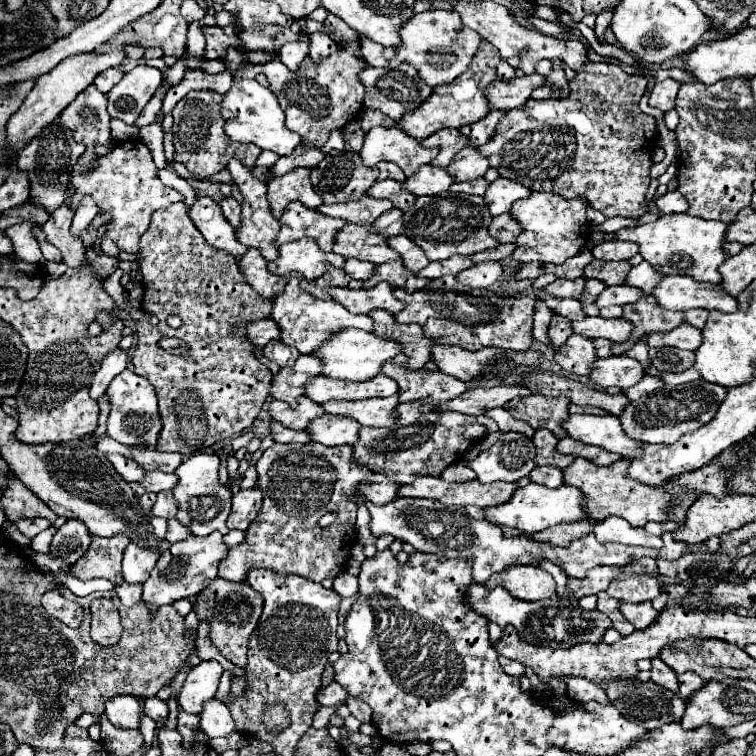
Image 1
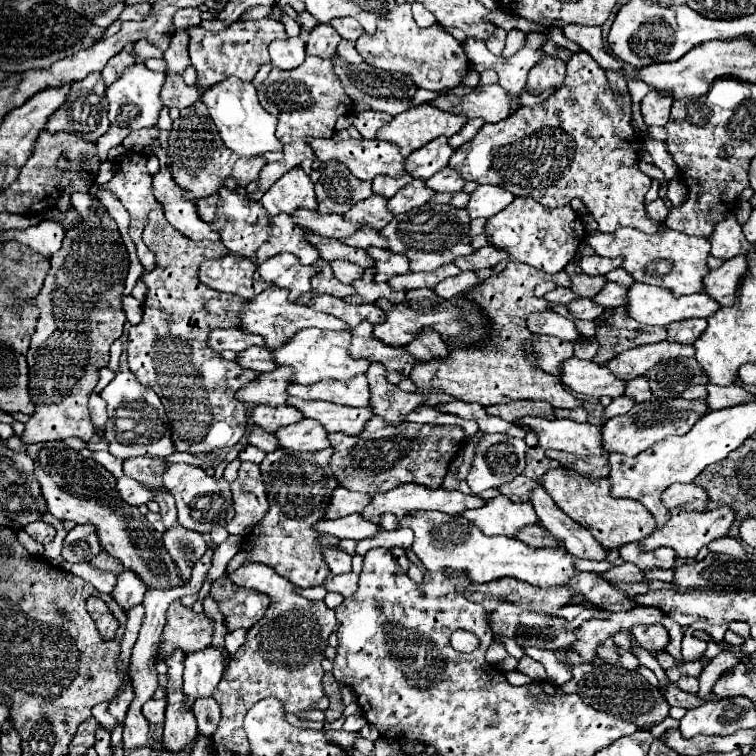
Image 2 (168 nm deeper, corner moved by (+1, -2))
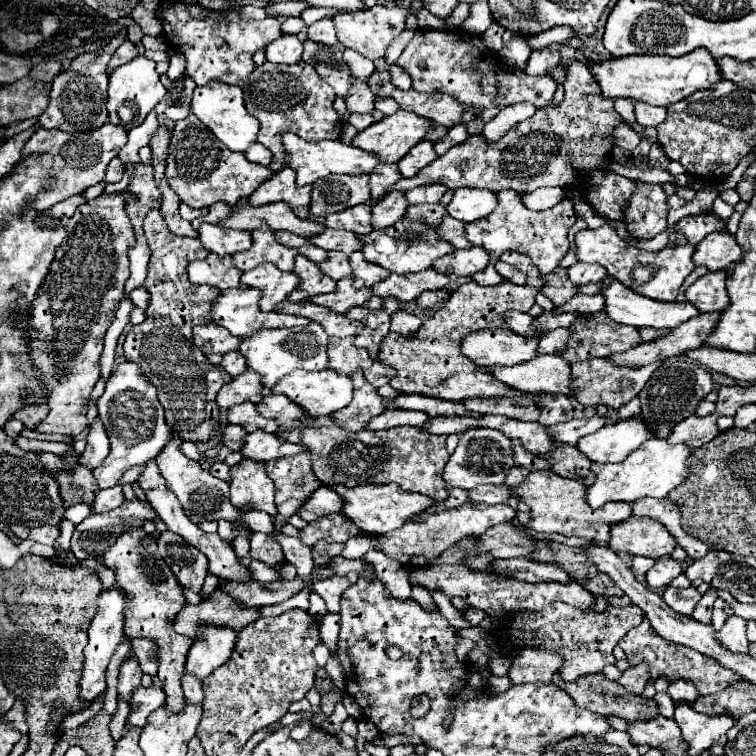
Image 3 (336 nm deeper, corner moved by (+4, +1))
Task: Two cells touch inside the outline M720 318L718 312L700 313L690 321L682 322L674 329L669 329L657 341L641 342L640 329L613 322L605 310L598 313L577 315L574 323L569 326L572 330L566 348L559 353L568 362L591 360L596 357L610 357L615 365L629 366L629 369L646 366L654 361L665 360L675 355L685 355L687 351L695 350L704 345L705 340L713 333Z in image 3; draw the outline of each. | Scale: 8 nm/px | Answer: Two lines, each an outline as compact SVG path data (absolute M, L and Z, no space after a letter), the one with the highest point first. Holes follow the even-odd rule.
M605 310L598 313L577 315L574 323L569 326L572 330L566 348L559 353L568 362L591 360L596 357L609 357L613 354L627 352L641 344L640 329L613 322Z
M718 312L700 313L690 321L682 322L674 329L669 329L657 341L641 342L639 346L627 352L613 354L610 361L615 365L629 366L629 369L646 366L654 361L665 360L675 355L685 355L704 345L713 333L720 318Z

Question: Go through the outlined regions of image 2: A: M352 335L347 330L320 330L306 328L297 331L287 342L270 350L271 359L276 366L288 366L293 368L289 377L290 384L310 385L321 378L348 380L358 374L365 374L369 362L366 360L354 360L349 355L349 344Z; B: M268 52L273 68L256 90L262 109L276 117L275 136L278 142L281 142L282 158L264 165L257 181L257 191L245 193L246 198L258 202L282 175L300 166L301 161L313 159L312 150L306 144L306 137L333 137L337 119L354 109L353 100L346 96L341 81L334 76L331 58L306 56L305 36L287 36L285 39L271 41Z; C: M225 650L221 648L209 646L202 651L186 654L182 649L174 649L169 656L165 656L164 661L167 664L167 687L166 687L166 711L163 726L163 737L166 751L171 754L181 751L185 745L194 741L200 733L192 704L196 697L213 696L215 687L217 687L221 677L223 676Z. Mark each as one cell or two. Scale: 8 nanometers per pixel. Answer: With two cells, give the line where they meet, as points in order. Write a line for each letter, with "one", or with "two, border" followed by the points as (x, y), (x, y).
A: one
B: two, border (306, 56), (300, 64), (293, 68), (283, 69), (273, 66)
C: two, border (186, 654), (182, 673), (182, 688), (185, 696), (183, 703), (190, 707)

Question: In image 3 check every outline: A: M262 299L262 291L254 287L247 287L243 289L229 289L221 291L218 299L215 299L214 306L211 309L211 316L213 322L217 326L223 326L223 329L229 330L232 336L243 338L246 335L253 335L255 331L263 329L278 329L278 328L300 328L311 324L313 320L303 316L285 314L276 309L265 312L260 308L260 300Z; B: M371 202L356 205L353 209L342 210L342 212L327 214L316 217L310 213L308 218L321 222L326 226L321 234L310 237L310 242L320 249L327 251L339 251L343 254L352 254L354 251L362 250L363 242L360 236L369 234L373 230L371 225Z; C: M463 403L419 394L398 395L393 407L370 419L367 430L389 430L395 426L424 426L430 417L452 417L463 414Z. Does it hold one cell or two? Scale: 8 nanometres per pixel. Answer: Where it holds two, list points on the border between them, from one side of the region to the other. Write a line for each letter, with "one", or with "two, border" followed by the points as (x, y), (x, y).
A: one
B: two, border (326, 227), (348, 229), (360, 235)
C: two, border (393, 407), (421, 410), (431, 416)

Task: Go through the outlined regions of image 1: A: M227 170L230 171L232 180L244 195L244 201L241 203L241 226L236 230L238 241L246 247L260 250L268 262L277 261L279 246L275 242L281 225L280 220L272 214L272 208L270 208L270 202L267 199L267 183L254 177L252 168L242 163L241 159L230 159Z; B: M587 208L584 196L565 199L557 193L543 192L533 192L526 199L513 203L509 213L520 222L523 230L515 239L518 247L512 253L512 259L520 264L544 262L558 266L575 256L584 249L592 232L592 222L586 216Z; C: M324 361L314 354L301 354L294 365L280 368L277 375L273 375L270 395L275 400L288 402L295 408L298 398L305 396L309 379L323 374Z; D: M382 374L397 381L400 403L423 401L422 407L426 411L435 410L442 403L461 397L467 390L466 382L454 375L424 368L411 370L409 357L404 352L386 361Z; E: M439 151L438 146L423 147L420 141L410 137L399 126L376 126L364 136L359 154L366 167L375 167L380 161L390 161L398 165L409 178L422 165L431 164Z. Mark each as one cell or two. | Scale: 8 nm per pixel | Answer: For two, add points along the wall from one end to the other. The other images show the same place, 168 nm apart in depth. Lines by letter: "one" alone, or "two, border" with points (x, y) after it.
A: one
B: one
C: one
D: one
E: one

